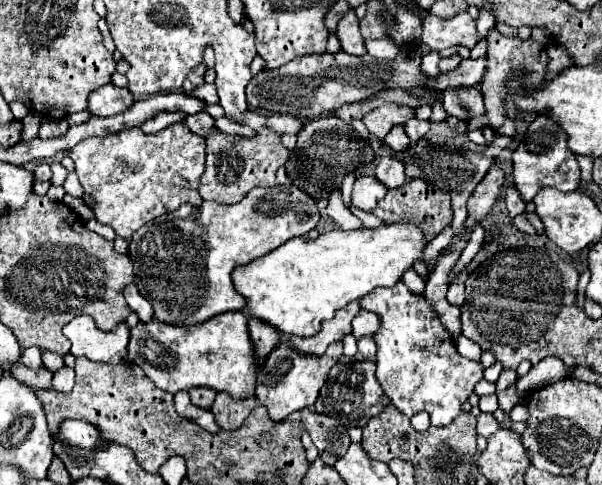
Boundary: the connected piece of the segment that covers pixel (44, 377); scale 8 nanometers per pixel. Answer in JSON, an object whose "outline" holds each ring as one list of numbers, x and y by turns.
{"outline":[[22,368,22,378,28,386,32,386,34,390,40,390,40,388,50,388,52,386,52,372,46,370,46,368,40,368,40,370,26,370]]}

